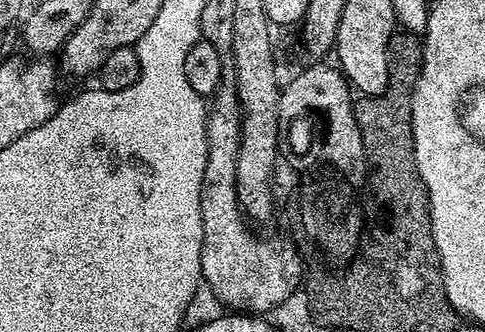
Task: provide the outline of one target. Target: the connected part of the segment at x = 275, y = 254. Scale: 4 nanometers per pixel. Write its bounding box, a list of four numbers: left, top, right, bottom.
[200,76,304,315]

